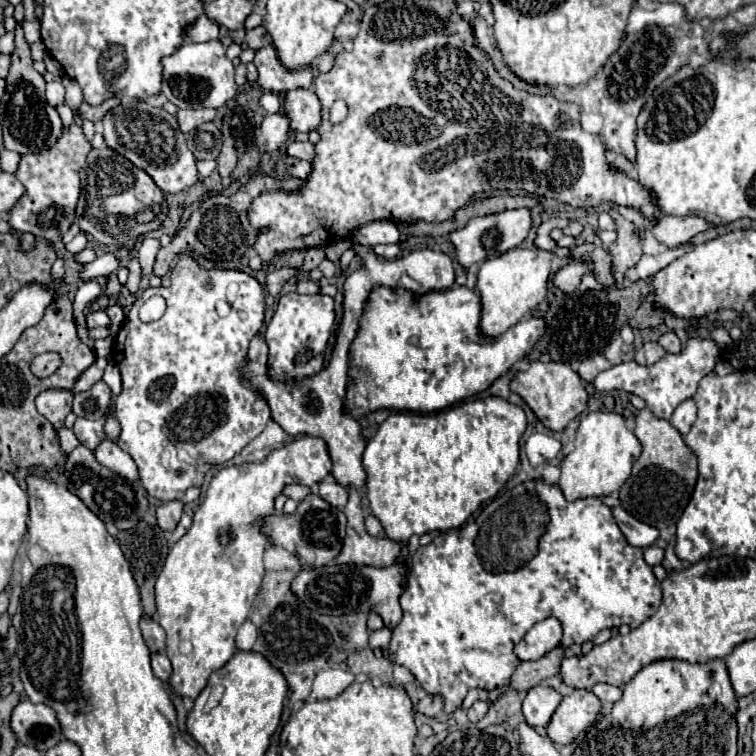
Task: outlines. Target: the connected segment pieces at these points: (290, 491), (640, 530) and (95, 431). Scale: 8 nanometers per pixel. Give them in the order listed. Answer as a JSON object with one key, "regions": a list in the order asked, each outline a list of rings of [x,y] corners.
{"regions":[[[[287,484],[287,486],[283,486],[283,490],[281,490],[281,494],[293,498],[295,502],[303,500],[303,496],[307,496],[309,492],[311,492],[311,490],[309,490],[307,486],[299,486],[299,484]]],[[[613,506],[611,514],[613,514],[613,520],[617,522],[619,530],[623,532],[623,536],[627,538],[627,542],[631,546],[647,548],[657,540],[657,536],[659,536],[657,528],[651,528],[647,524],[639,524],[639,520],[635,520],[633,516],[627,516],[627,512],[623,512],[621,506]]],[[[113,406],[99,418],[99,420],[87,420],[87,418],[77,418],[75,426],[73,426],[73,432],[75,436],[79,438],[79,442],[83,446],[87,446],[91,452],[97,450],[97,446],[107,440],[107,434],[105,434],[105,420],[113,416]]]]}

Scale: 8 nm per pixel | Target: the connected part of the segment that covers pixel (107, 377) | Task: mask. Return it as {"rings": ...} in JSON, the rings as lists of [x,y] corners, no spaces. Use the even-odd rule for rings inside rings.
{"rings":[[[113,362],[107,364],[105,374],[103,374],[103,382],[111,388],[113,396],[117,396],[117,394],[121,392],[121,376],[119,376],[119,368],[117,368]]]}

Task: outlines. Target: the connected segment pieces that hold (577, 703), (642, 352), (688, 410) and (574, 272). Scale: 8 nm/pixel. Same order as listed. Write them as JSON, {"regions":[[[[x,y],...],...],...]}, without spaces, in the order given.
{"regions":[[[[573,690],[555,710],[547,726],[547,736],[557,744],[571,744],[597,720],[599,712],[601,702],[591,690]]],[[[647,342],[643,344],[637,352],[635,352],[635,362],[641,364],[641,366],[651,366],[655,364],[661,356],[665,354],[665,348],[657,342]]],[[[685,400],[685,402],[681,402],[681,404],[675,408],[675,412],[673,412],[673,416],[671,416],[669,422],[671,422],[681,434],[687,434],[689,428],[691,428],[691,424],[695,422],[695,416],[697,416],[695,402],[693,402],[693,400]]],[[[571,262],[571,264],[565,264],[563,268],[559,268],[555,272],[553,284],[563,292],[575,292],[583,274],[589,274],[589,270],[579,262]]]]}

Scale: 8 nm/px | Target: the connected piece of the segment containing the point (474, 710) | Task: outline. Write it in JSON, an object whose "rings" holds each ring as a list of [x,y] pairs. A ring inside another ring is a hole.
{"rings":[[[477,701],[468,709],[468,718],[471,722],[476,723],[481,720],[489,709],[488,702]]]}

